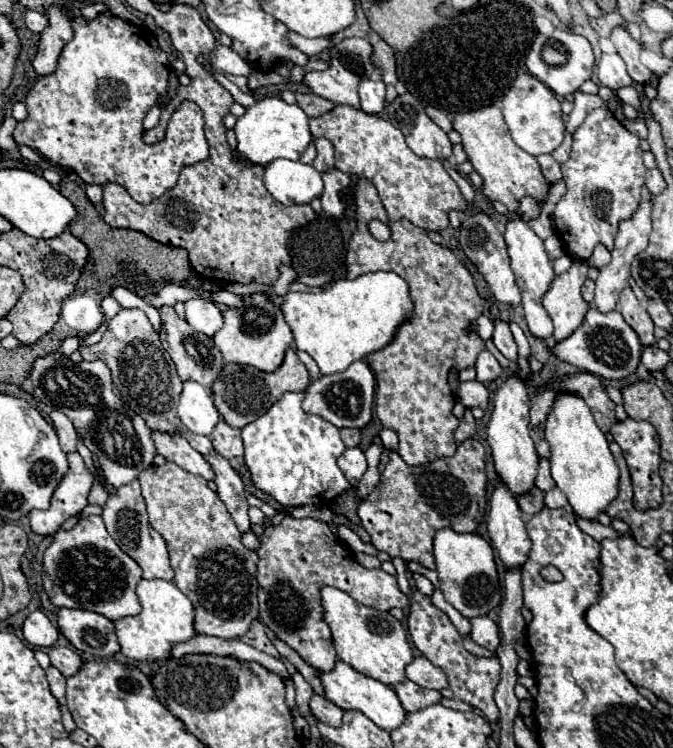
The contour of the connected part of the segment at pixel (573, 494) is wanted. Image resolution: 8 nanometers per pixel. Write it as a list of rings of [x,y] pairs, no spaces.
[[[560,390],[548,412],[546,442],[550,444],[550,470],[556,486],[566,494],[570,506],[580,518],[594,520],[618,494],[618,464],[608,448],[608,440],[594,422],[586,402],[568,390]]]

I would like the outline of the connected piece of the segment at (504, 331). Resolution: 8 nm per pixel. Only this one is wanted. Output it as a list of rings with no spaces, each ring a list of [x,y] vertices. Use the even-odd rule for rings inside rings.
[[[494,320],[492,342],[494,342],[494,346],[496,346],[508,360],[516,360],[516,342],[514,342],[514,336],[512,336],[512,332],[510,332],[508,322]]]

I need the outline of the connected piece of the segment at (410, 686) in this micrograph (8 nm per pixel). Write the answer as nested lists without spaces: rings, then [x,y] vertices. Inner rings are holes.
[[[402,680],[400,684],[396,684],[394,692],[398,694],[398,698],[400,698],[406,712],[418,712],[426,706],[432,706],[432,704],[440,702],[440,698],[442,698],[438,690],[420,688],[418,684],[414,684],[410,680]]]

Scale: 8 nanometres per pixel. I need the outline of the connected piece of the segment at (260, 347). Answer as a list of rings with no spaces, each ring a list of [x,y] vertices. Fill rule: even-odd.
[[[254,292],[242,298],[244,306],[224,310],[224,326],[214,334],[214,344],[226,362],[248,364],[264,372],[274,372],[282,364],[286,348],[292,344],[292,330],[284,322],[282,308],[270,300],[268,292]]]

